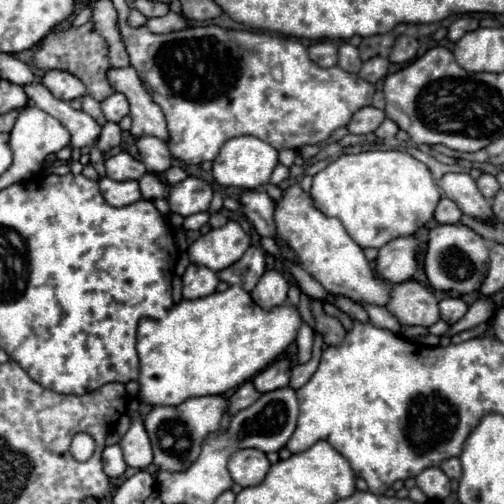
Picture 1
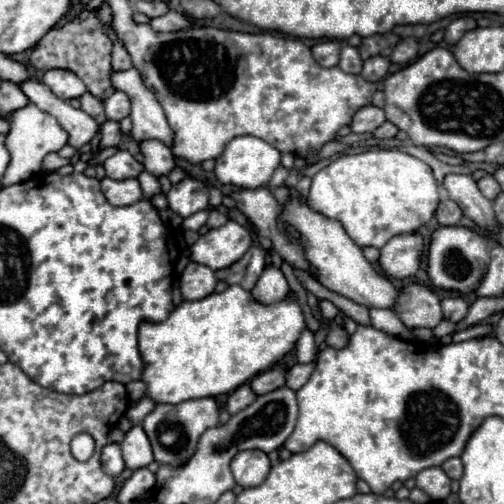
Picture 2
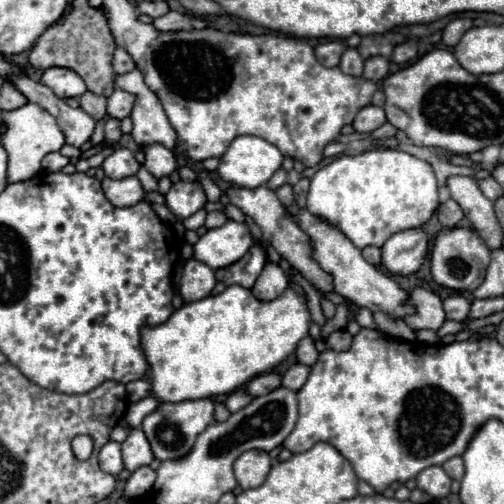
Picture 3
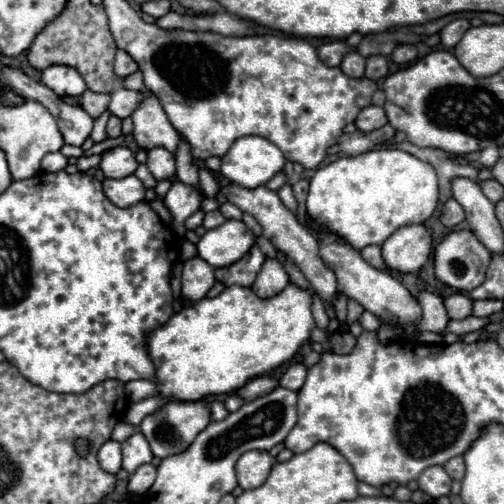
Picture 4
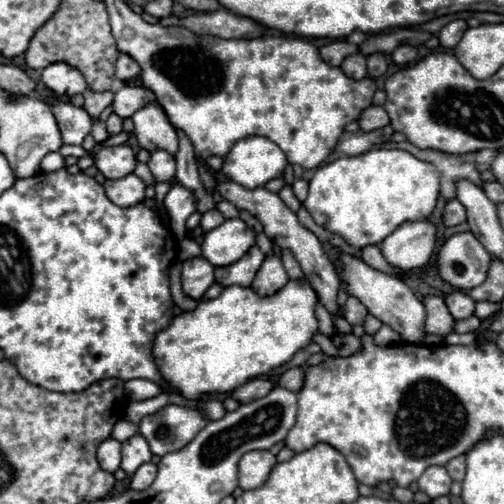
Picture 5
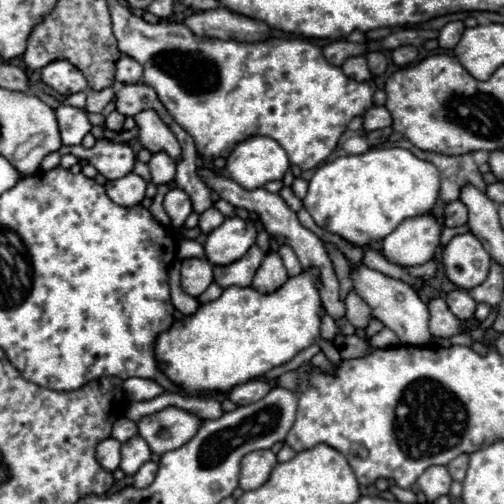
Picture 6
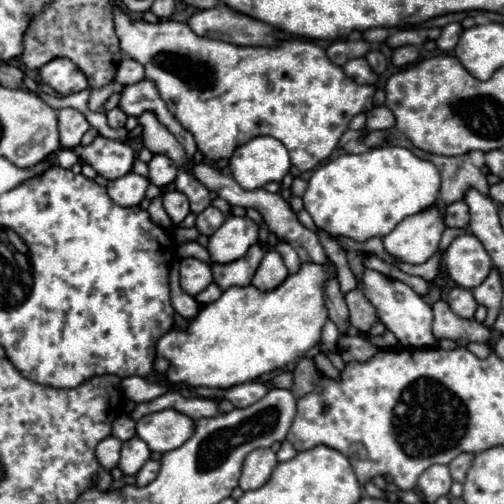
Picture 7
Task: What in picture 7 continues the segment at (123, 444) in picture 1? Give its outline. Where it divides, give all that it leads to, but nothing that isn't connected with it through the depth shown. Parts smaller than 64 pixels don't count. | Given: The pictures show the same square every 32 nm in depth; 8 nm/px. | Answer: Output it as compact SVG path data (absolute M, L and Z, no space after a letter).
M134 436L134 438L130 438L130 440L126 440L122 444L122 454L120 454L118 468L124 474L134 476L144 466L144 462L148 462L148 460L150 460L150 448L148 448L148 444L144 444L144 440Z

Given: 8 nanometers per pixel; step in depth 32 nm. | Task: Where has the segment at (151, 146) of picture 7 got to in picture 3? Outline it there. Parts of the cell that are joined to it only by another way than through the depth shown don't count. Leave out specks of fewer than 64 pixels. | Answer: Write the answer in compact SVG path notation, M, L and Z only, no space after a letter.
M130 70L126 74L118 74L114 80L116 88L130 92L132 96L136 96L134 108L132 108L132 138L136 140L136 144L144 146L144 144L152 144L152 142L160 142L166 148L174 150L176 146L176 132L174 128L168 124L168 118L164 114L164 108L160 104L160 100L156 98L156 94L144 84L144 78L138 70Z

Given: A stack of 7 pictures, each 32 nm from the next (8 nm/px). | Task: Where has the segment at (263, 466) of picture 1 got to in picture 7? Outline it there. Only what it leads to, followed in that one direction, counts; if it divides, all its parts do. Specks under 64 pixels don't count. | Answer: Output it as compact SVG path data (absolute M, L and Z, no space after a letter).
M260 448L252 450L242 464L242 476L240 476L240 488L246 490L256 490L262 484L268 482L274 466L278 464L276 454L270 448Z

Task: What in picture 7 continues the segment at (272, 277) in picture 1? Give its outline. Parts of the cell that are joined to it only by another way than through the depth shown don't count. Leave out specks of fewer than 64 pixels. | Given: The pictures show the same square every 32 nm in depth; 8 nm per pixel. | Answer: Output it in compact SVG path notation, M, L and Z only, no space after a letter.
M268 250L264 260L260 262L260 268L256 270L252 286L266 292L266 290L278 288L286 278L288 278L288 270L282 262L282 256L276 250Z

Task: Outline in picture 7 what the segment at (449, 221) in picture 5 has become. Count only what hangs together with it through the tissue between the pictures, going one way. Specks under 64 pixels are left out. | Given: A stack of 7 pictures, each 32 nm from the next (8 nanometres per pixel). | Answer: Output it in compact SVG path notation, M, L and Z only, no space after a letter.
M454 202L454 204L446 206L444 222L450 228L464 228L464 226L468 226L468 206L464 202Z

